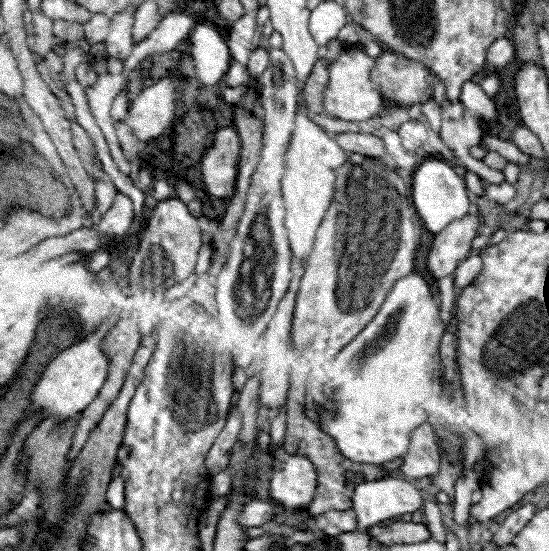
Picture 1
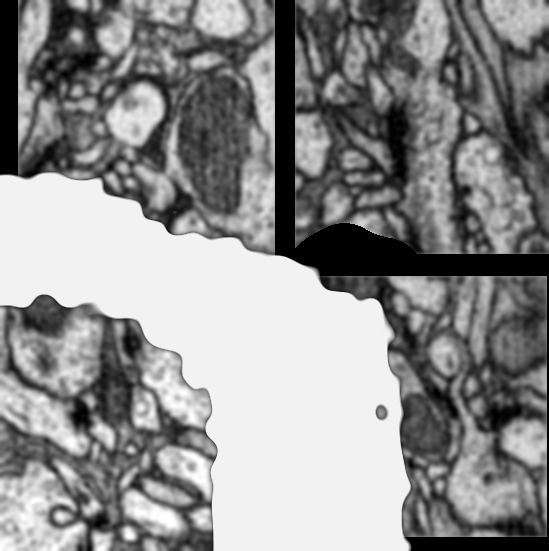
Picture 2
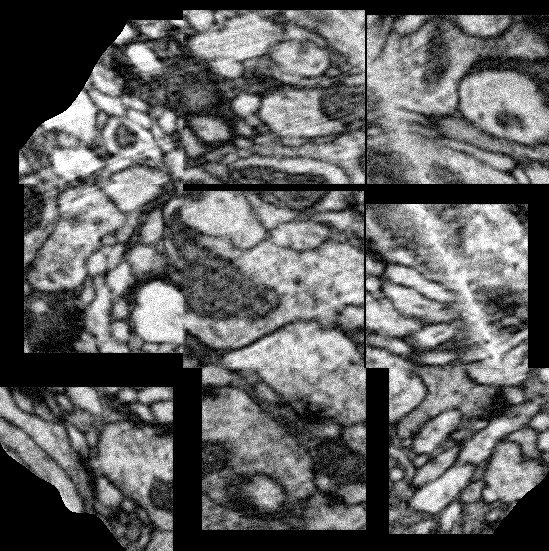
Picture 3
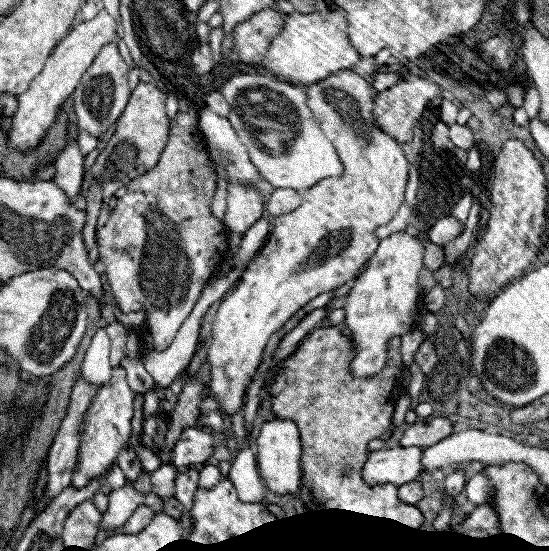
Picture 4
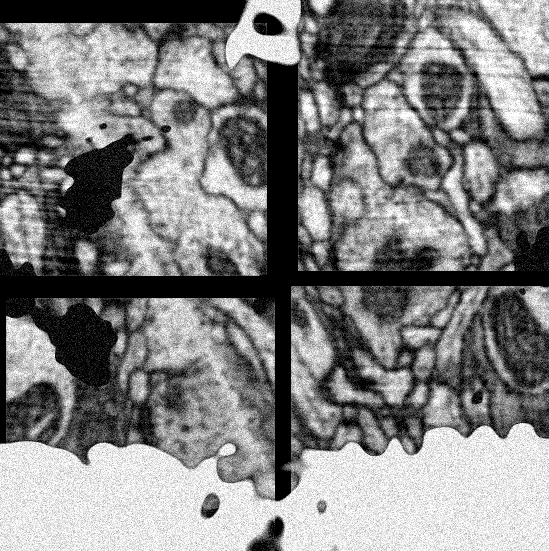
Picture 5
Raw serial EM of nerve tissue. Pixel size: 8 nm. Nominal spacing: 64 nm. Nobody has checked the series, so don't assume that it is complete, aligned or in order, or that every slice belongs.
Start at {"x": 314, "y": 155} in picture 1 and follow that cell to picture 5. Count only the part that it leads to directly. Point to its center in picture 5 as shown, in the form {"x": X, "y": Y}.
{"x": 244, "y": 164}

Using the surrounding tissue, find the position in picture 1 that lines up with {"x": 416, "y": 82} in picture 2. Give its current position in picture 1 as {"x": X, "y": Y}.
{"x": 182, "y": 447}

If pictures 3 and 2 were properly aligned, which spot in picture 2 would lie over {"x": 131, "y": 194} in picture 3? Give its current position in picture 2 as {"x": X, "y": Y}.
{"x": 214, "y": 25}

